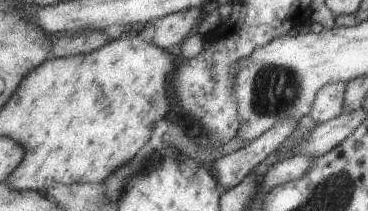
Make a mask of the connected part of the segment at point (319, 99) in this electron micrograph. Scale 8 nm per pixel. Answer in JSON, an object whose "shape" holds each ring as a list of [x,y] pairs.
{"shape":[[[331,82],[330,84],[324,85],[316,93],[308,115],[316,122],[326,122],[341,115],[344,111],[344,89],[345,84],[343,82]]]}

